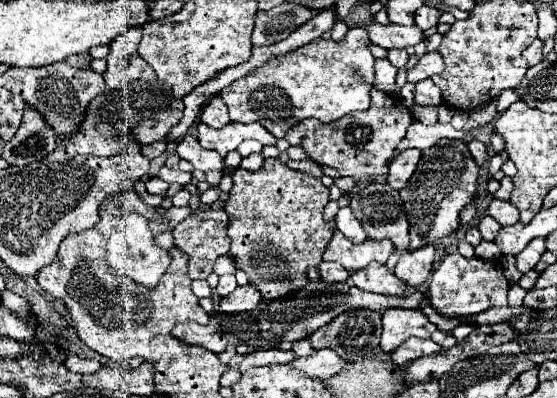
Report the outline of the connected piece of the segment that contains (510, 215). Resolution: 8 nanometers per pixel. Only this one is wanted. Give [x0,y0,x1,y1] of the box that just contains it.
[489,199,519,227]

